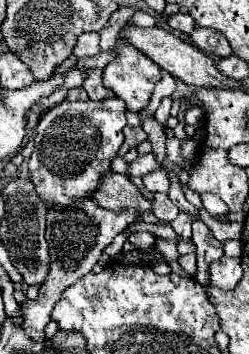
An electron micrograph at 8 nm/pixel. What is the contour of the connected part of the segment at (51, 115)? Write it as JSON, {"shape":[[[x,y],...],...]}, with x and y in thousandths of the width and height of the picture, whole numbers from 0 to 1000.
{"shape":[[[474,274],[394,291],[257,285],[169,325],[145,353],[137,432],[112,455],[112,489],[153,556],[193,590],[297,585],[337,562],[378,562],[418,489],[442,483],[442,466],[498,398],[498,353],[506,291]]]}

